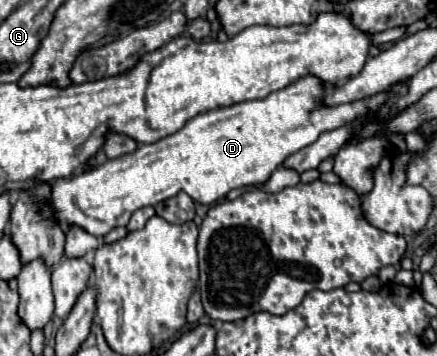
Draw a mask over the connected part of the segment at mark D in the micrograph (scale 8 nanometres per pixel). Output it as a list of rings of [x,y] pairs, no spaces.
[[[305,76],[305,78],[289,84],[283,90],[271,92],[267,98],[215,108],[211,112],[195,116],[173,136],[165,136],[153,144],[138,144],[137,152],[131,152],[129,156],[119,156],[117,160],[107,160],[105,164],[99,164],[93,170],[87,170],[83,174],[75,174],[69,180],[55,180],[53,196],[51,196],[55,218],[61,224],[81,226],[89,234],[103,238],[109,230],[113,230],[117,226],[127,226],[131,214],[137,208],[155,206],[167,198],[177,196],[177,192],[189,194],[199,204],[215,204],[221,198],[225,198],[225,194],[233,188],[243,188],[249,184],[265,182],[271,176],[271,172],[283,164],[283,160],[287,156],[313,144],[317,140],[317,136],[321,136],[321,132],[341,128],[341,124],[351,124],[357,116],[375,112],[383,104],[391,102],[395,96],[405,96],[407,90],[409,90],[409,84],[399,82],[391,90],[377,92],[373,96],[355,100],[353,104],[339,104],[337,108],[325,108],[325,104],[321,104],[321,100],[325,98],[327,84],[317,76]]]

